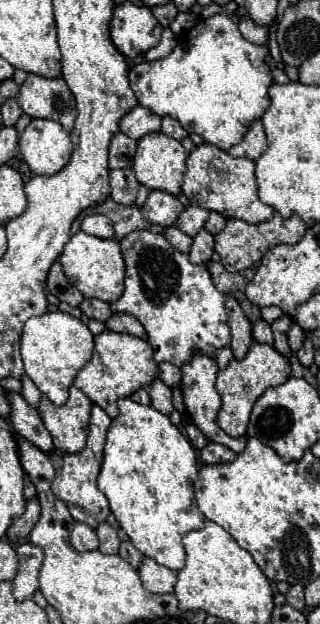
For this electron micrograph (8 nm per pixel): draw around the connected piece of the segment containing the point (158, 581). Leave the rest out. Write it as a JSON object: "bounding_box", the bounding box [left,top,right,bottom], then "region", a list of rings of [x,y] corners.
{"bounding_box":[138,557,176,595],"region":[[[146,557],[144,563],[140,565],[138,573],[140,573],[140,579],[142,579],[144,589],[148,589],[150,593],[162,595],[162,593],[172,593],[174,591],[176,571],[158,565],[154,559]]]}

